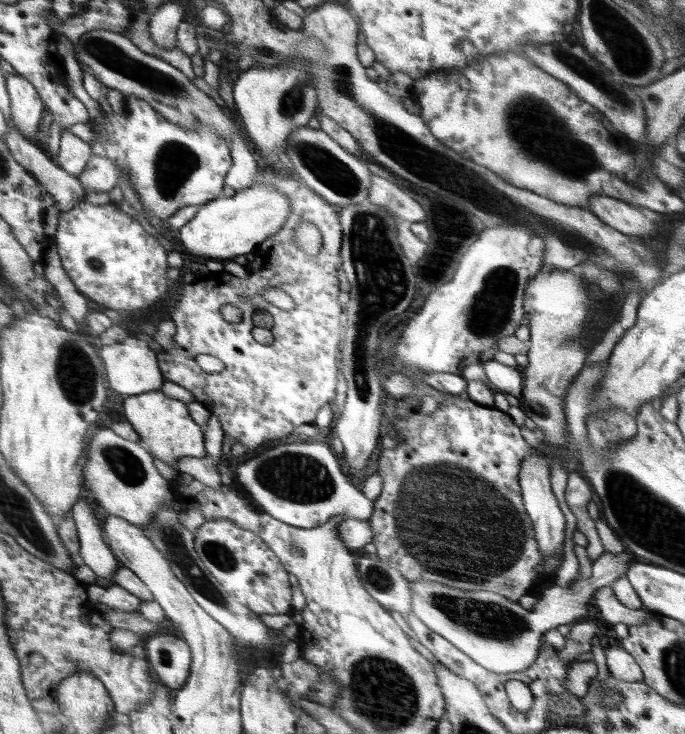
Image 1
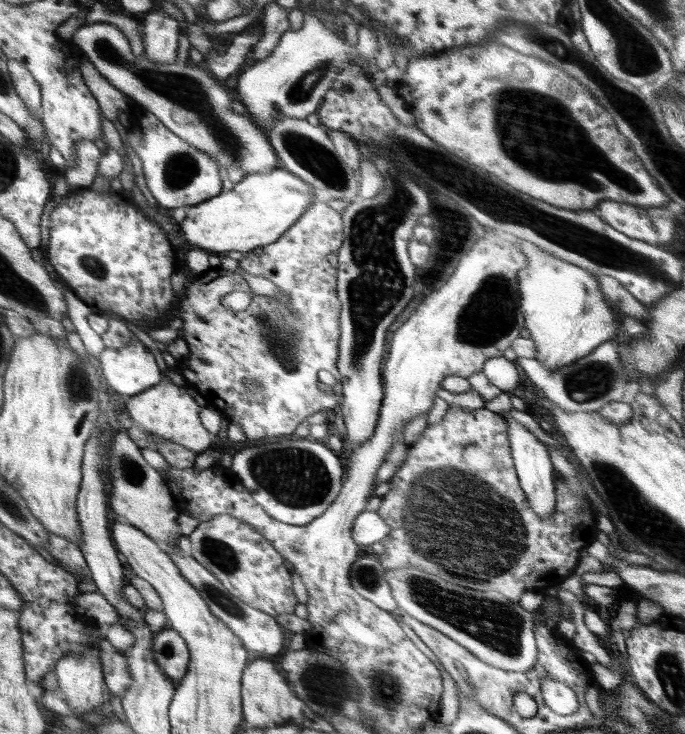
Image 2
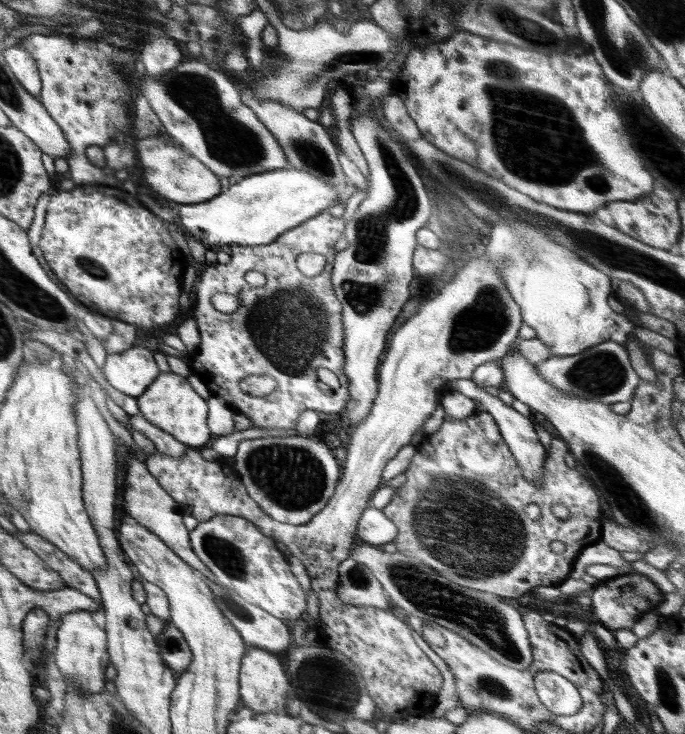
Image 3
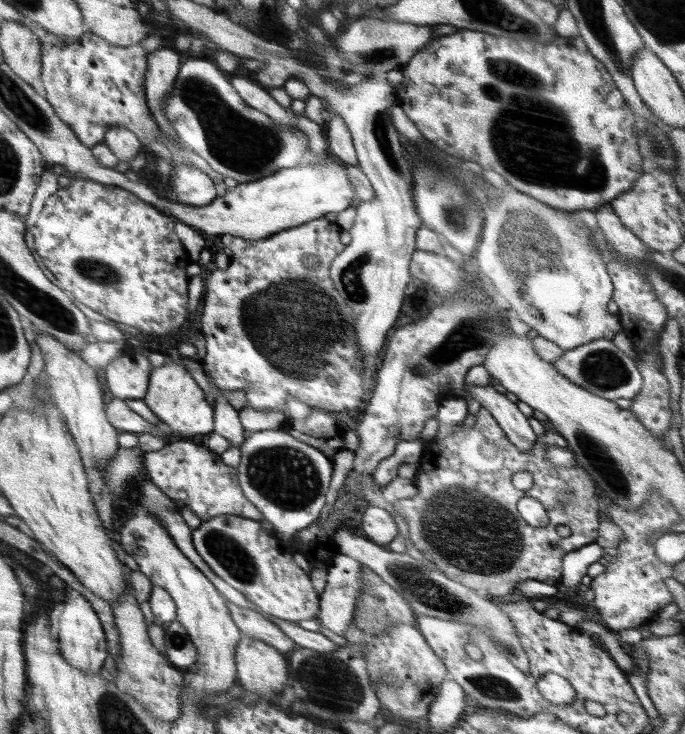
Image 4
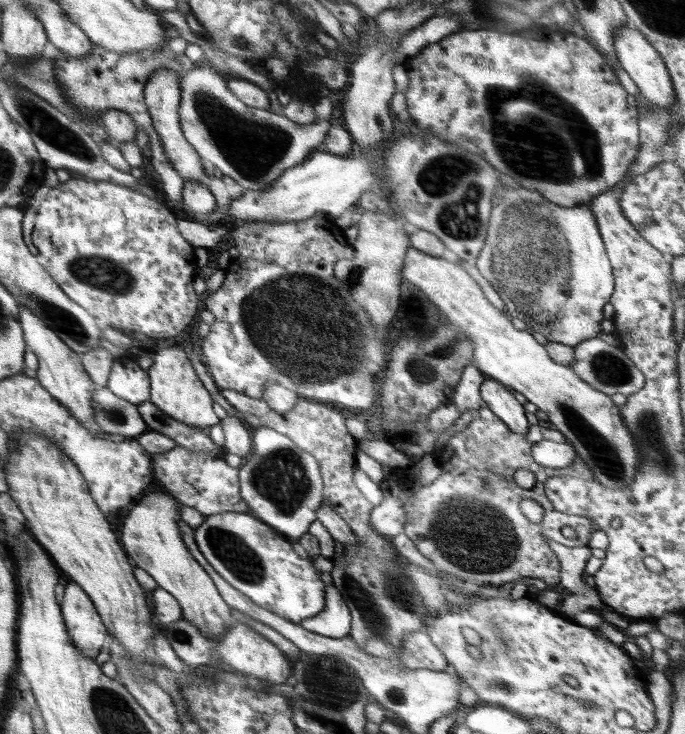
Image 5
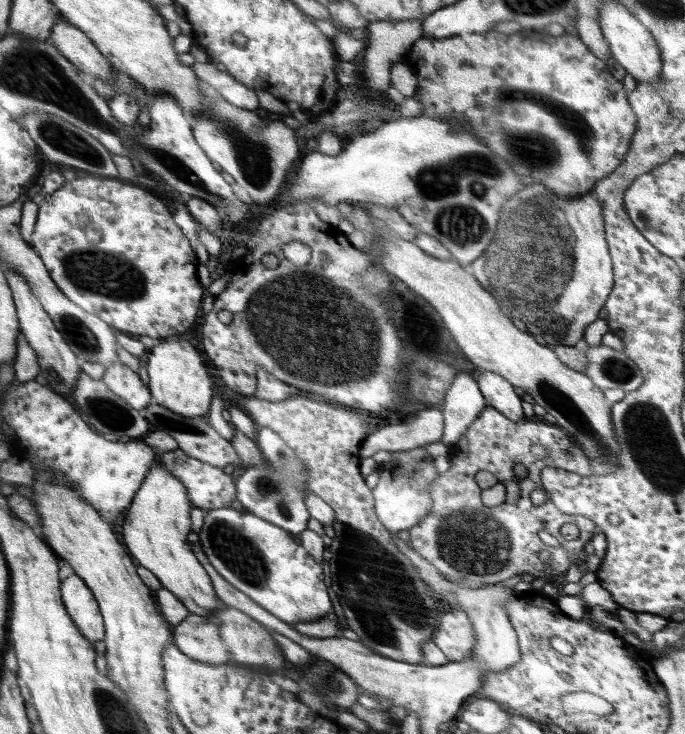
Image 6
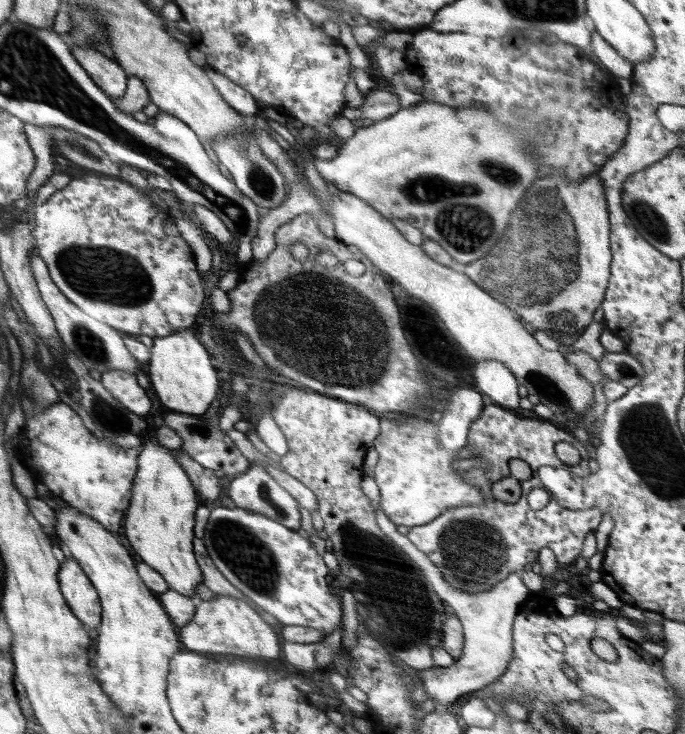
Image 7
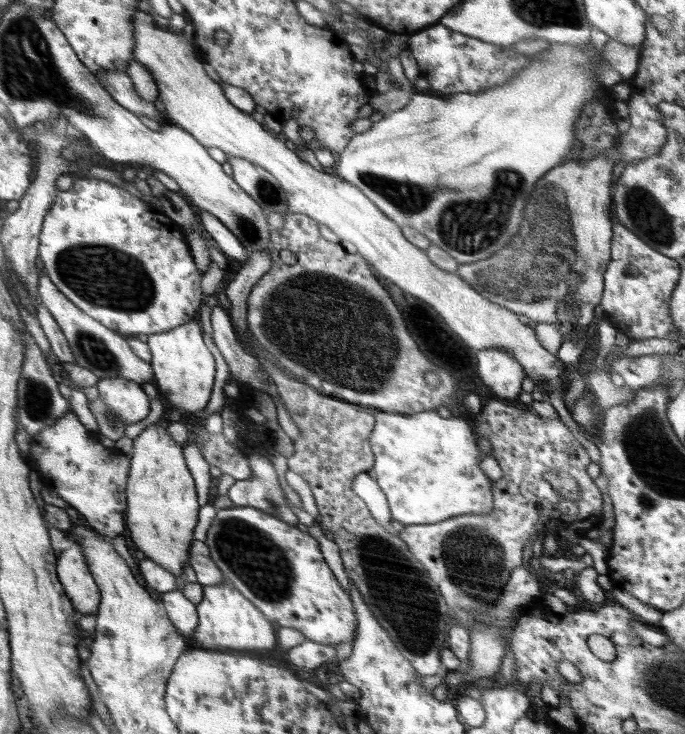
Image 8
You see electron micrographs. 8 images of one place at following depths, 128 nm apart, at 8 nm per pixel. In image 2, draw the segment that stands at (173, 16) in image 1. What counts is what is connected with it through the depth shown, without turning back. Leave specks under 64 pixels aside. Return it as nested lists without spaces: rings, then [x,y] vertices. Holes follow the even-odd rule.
[[[150,11],[144,17],[143,41],[145,55],[154,62],[174,63],[178,50],[179,23],[168,13]]]

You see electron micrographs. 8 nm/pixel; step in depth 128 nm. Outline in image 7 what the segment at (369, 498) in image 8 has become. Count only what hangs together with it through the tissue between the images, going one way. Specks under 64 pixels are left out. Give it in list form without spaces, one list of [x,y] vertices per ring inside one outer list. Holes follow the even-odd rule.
[[[363,475],[361,489],[368,498],[370,498],[375,508],[377,525],[380,530],[396,543],[406,556],[410,557],[420,568],[424,577],[428,576],[428,582],[432,590],[453,608],[452,613],[463,626],[463,635],[465,643],[461,654],[456,658],[456,662],[450,666],[434,666],[429,669],[414,669],[418,678],[420,678],[426,698],[435,700],[439,704],[437,708],[450,708],[460,696],[480,690],[494,682],[499,676],[502,676],[508,668],[509,662],[513,659],[513,622],[521,608],[524,608],[526,596],[531,594],[526,585],[522,583],[522,577],[519,572],[512,573],[504,580],[501,580],[496,586],[492,586],[486,592],[460,592],[452,588],[444,577],[440,576],[440,570],[432,564],[429,558],[424,556],[422,551],[416,548],[416,545],[406,536],[402,535],[397,529],[397,524],[390,520],[379,507],[381,493],[379,486],[371,476]]]

